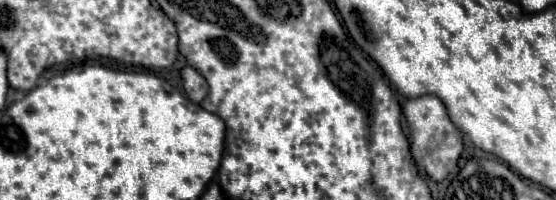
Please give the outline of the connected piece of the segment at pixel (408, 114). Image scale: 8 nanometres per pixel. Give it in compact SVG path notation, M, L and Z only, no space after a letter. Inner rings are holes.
M420 95L414 99L406 99L404 103L404 117L410 127L410 149L412 155L422 169L424 175L428 175L434 181L442 181L458 163L462 153L462 133L460 129L450 121L444 103L436 95Z

